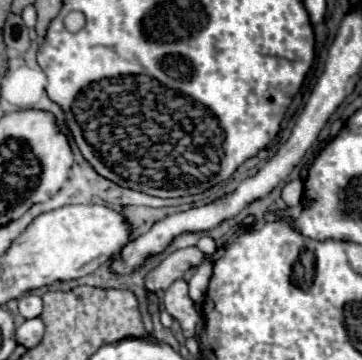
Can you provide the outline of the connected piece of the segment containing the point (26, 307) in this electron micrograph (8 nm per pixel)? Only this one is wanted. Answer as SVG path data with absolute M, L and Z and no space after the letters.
M22 295L18 299L18 309L20 309L20 315L24 319L40 317L40 313L42 313L42 299L36 297L36 295Z

